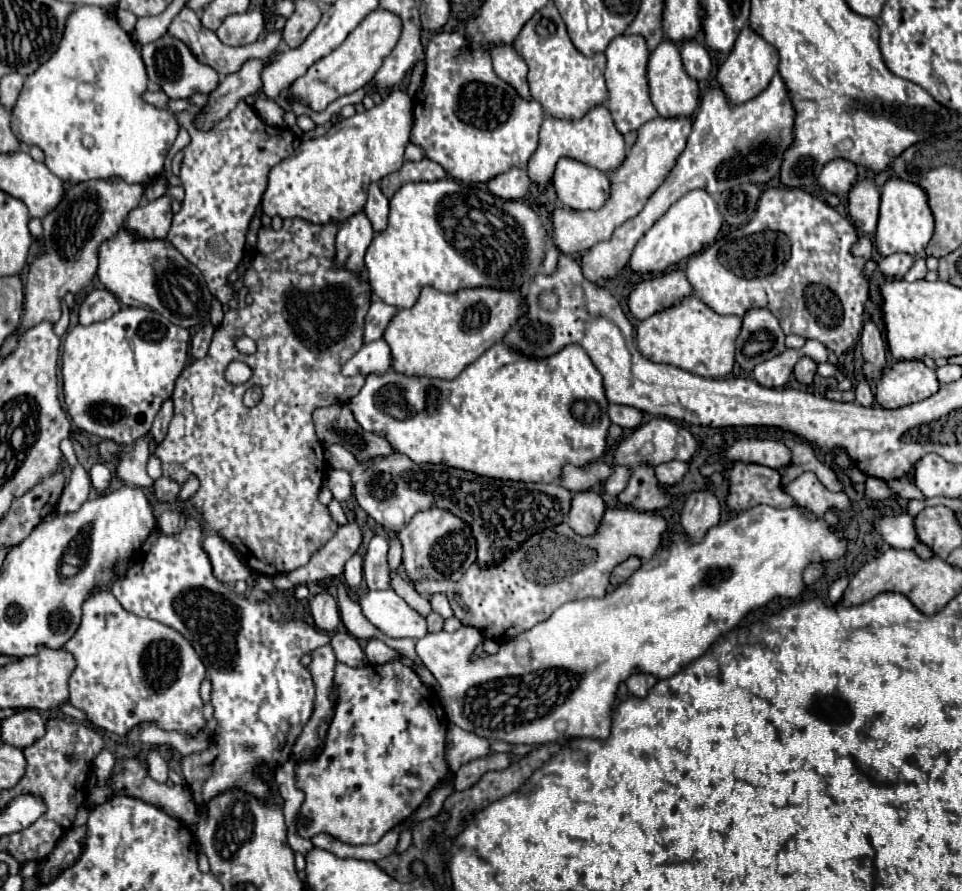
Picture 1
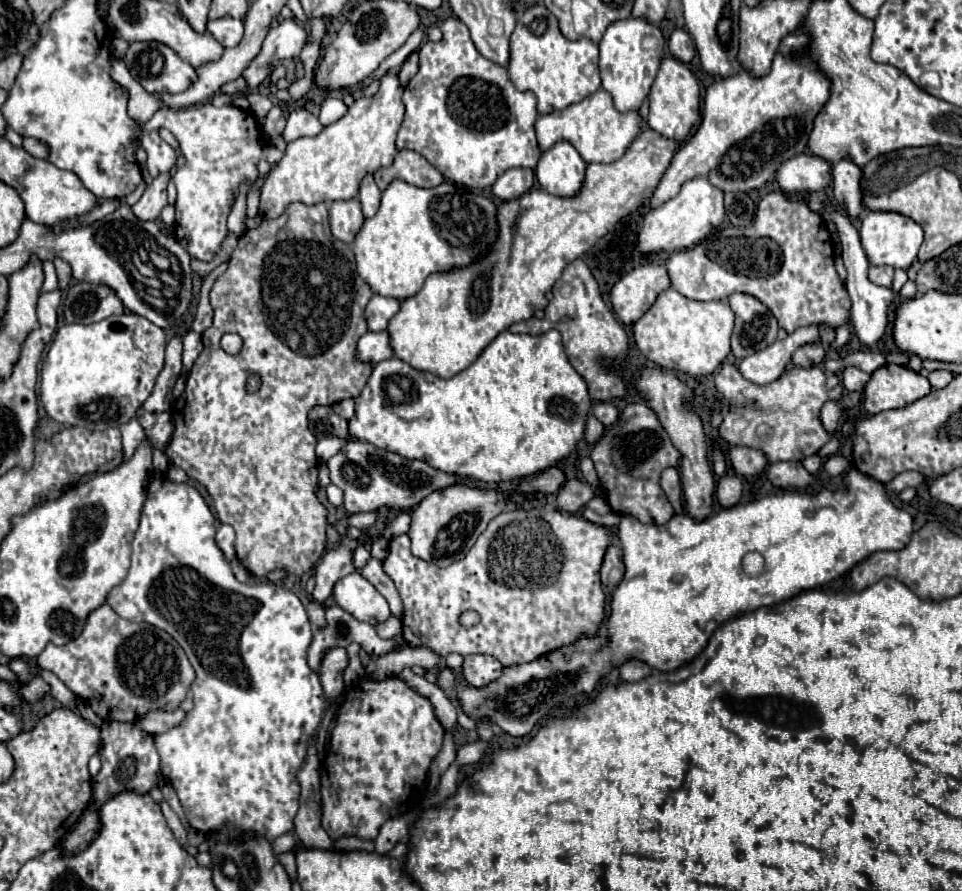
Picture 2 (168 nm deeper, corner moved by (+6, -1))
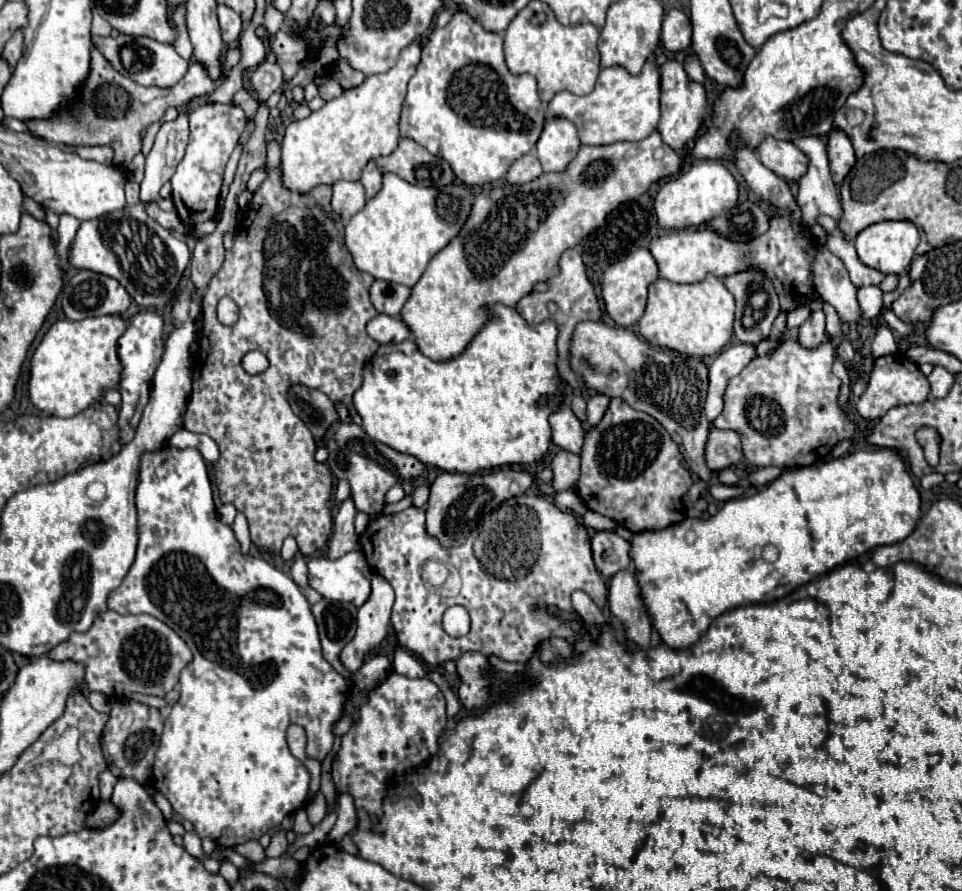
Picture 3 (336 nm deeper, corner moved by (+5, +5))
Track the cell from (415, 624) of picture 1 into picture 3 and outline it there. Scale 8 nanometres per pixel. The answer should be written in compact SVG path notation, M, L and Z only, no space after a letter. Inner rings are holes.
M348 552L338 560L308 560L308 580L316 592L328 600L352 602L358 608L370 598L372 576L362 552Z

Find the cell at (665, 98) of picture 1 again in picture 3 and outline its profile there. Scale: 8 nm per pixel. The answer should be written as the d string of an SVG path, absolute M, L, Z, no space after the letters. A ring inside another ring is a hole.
M666 60L660 66L660 122L658 122L658 132L662 140L674 148L680 150L686 146L690 140L696 138L702 120L706 114L706 92L704 86L690 80L682 62L676 60Z

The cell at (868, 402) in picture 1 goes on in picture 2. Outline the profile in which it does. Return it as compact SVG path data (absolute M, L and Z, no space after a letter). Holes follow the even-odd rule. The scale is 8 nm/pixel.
M847 366L847 368L843 368L843 372L841 372L841 382L843 382L843 386L845 386L849 392L861 392L861 390L865 388L865 384L867 384L869 378L871 378L871 376L869 376L867 372L863 372L863 370L855 368L855 366Z

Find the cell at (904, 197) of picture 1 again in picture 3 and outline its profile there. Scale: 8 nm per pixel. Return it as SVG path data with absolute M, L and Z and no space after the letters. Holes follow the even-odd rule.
M886 220L886 222L876 222L876 224L870 224L868 228L864 228L856 236L854 244L856 244L860 260L864 264L868 264L870 268L876 268L884 274L902 274L904 270L908 270L914 250L920 244L920 232L908 220Z

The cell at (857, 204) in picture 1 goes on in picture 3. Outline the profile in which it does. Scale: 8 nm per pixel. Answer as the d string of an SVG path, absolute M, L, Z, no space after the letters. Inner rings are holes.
M834 130L828 136L828 160L830 160L830 172L834 178L834 184L840 186L856 162L854 148L848 136L840 130Z

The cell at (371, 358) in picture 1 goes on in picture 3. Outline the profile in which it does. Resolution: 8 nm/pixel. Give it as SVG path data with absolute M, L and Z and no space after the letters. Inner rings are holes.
M380 314L368 322L366 332L380 346L382 344L398 344L410 336L410 330L406 328L406 324L400 318L394 320L392 316L380 316Z

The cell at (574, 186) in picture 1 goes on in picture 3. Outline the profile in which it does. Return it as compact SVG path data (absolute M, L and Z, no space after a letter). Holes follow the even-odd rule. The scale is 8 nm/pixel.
M554 118L544 124L542 136L536 144L536 156L544 172L564 172L564 168L578 154L580 140L574 124L564 118Z

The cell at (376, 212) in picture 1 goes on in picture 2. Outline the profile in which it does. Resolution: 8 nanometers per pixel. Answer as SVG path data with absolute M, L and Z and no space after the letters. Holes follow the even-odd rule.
M367 174L367 176L361 180L359 200L361 200L361 206L363 206L363 216L365 216L365 218L371 218L371 216L377 212L379 202L381 202L381 190L377 188L377 184L375 184L375 180L373 180L373 174Z

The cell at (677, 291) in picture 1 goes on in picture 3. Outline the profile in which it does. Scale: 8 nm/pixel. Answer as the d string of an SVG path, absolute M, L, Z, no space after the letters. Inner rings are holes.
M640 248L638 252L626 256L624 260L612 264L604 276L602 276L602 300L606 304L608 316L618 324L618 326L634 326L644 310L646 310L646 300L648 300L648 286L658 278L658 264L654 256L650 254L648 248Z

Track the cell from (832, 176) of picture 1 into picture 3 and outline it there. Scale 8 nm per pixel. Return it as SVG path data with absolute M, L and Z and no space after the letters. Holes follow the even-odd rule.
M764 140L758 148L760 162L784 180L800 180L808 172L808 158L792 142Z

